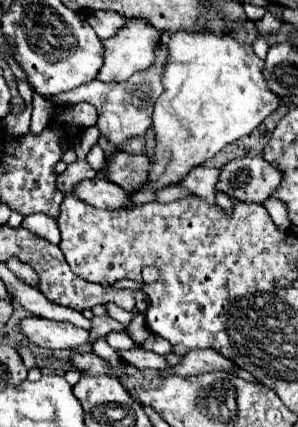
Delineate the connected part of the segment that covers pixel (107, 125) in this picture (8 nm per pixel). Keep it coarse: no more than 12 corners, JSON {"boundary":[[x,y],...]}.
{"boundary":[[166,43],[124,83],[90,81],[52,103],[92,103],[116,147],[144,135],[162,95]]}

